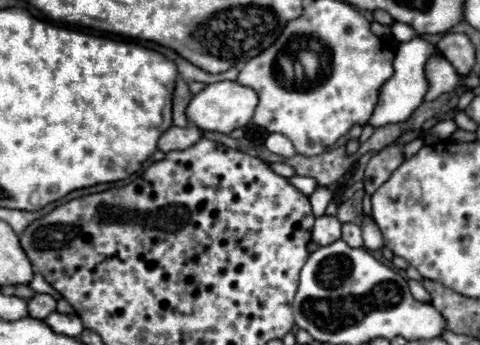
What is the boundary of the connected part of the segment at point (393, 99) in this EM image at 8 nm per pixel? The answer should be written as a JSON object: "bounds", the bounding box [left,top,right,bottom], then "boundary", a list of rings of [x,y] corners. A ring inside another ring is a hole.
{"bounds":[368,37,440,127],"boundary":[[[414,37],[412,41],[406,43],[398,43],[396,47],[396,59],[394,59],[394,75],[382,85],[380,89],[380,99],[378,105],[372,113],[372,117],[368,119],[368,125],[372,127],[382,127],[388,123],[400,123],[406,121],[414,109],[424,101],[424,95],[428,93],[428,79],[426,79],[426,63],[430,57],[438,57],[440,51],[428,43],[422,37]]]}

